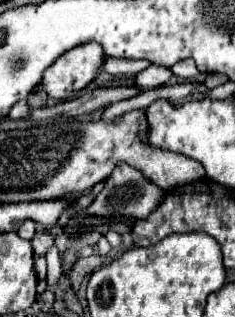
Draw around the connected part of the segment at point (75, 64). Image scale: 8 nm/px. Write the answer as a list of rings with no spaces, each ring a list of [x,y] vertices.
[[[84,42],[56,58],[44,72],[42,88],[50,98],[66,100],[74,92],[86,88],[98,74],[106,54],[98,42]]]

